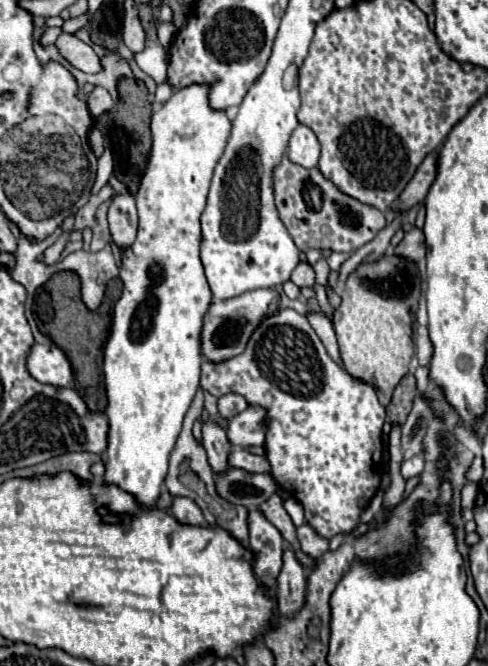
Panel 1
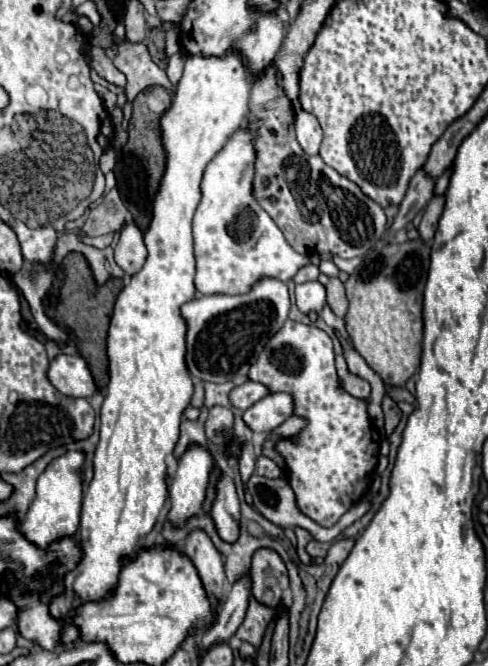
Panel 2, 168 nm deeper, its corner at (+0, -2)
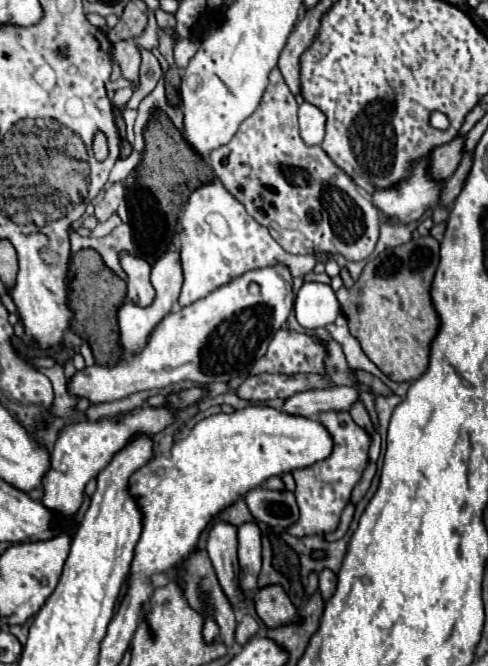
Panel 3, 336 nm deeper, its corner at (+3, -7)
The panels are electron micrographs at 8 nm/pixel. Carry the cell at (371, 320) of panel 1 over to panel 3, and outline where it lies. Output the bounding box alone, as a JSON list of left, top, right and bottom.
[344,235,440,381]

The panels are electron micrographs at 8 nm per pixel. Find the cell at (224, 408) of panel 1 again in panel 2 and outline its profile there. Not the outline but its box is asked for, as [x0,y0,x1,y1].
[229,380,269,410]

